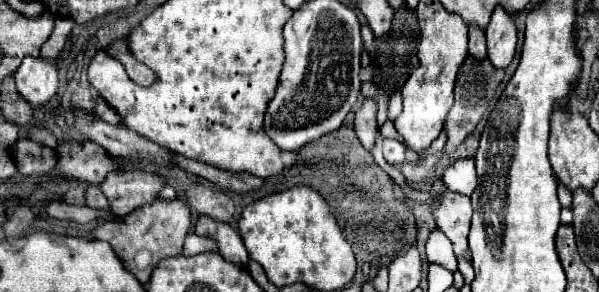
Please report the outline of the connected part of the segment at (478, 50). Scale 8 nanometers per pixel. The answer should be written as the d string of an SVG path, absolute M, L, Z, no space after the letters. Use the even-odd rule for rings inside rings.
M469 27L469 55L485 59L485 33L479 27Z

